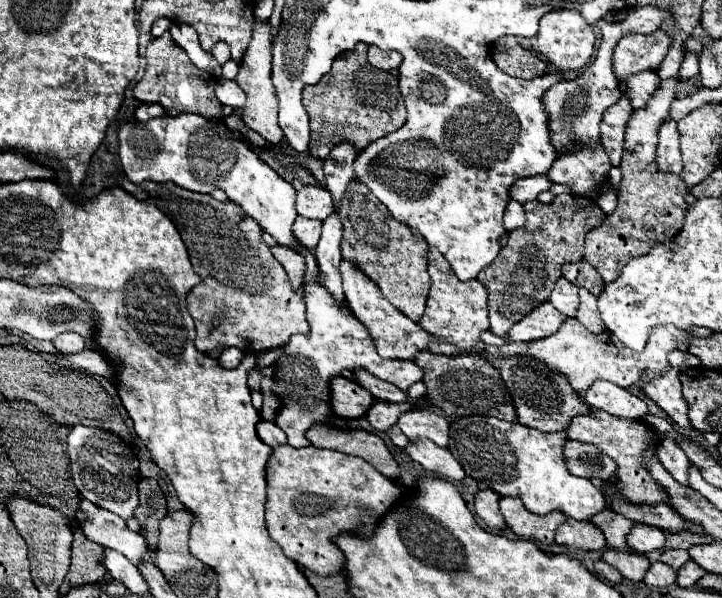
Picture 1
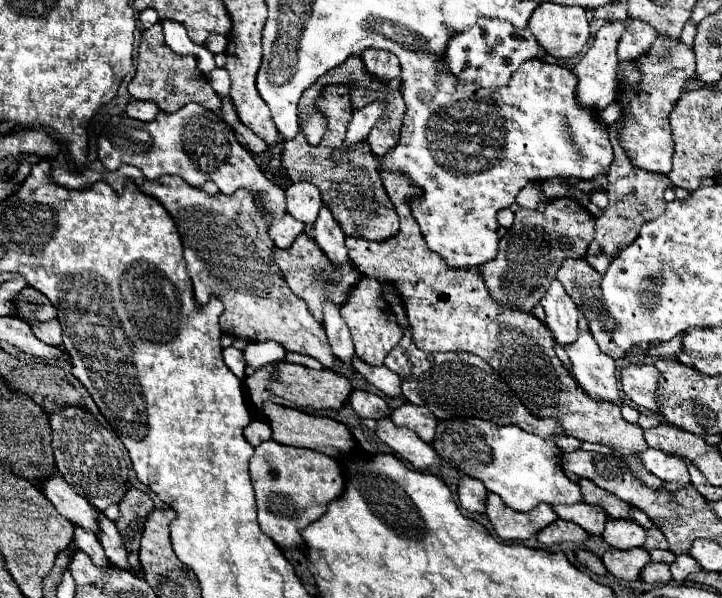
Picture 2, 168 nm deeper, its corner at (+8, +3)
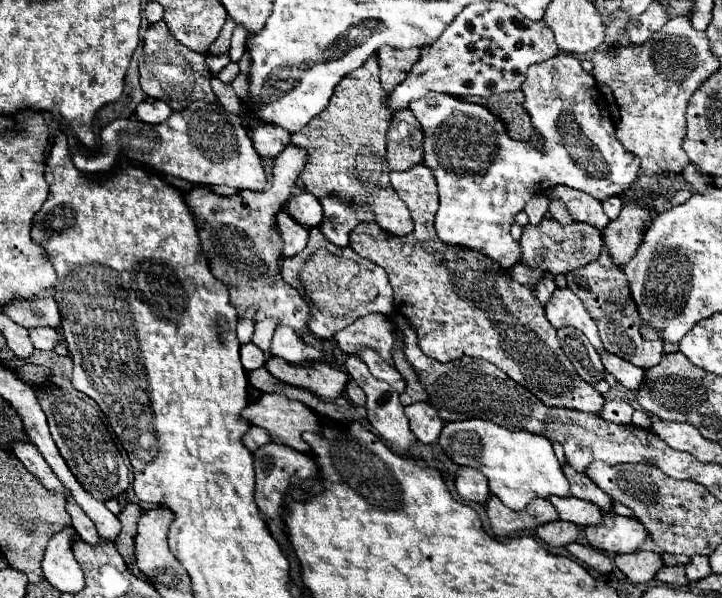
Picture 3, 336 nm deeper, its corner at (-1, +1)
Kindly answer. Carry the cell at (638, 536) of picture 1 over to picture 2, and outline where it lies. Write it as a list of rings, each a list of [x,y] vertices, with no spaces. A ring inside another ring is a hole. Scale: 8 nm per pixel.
[[[608,520],[602,532],[604,542],[618,550],[632,550],[634,546],[642,546],[646,540],[646,530],[634,524],[632,520]]]

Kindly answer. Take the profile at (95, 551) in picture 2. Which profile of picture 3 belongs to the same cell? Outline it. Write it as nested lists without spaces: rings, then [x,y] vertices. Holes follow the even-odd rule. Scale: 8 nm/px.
[[[73,498],[67,500],[67,510],[69,510],[71,518],[73,518],[73,528],[77,530],[77,534],[81,536],[81,540],[87,542],[87,544],[91,544],[91,546],[97,546],[99,534],[97,534],[97,530],[95,530],[95,524],[93,524],[91,518],[77,506],[77,502],[75,502]]]

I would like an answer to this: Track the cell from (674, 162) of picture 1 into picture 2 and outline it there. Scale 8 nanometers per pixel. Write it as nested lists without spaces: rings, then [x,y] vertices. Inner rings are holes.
[[[658,34],[652,48],[632,62],[640,68],[640,84],[636,88],[626,84],[618,86],[618,102],[622,104],[624,122],[616,138],[636,168],[668,174],[672,168],[674,154],[672,128],[668,116],[678,98],[682,96],[686,82],[694,78],[694,52],[682,42],[674,44],[670,38]]]

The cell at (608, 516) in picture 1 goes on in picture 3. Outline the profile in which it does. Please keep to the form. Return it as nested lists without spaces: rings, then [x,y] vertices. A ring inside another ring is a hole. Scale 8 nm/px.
[[[569,496],[569,498],[549,498],[551,504],[557,508],[559,518],[579,524],[579,526],[599,526],[599,522],[603,522],[603,510],[599,510],[599,506]]]

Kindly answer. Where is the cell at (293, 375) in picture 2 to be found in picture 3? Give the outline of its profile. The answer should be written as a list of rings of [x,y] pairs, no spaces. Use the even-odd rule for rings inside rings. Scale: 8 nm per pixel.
[[[269,358],[265,362],[265,368],[281,382],[289,386],[297,386],[303,390],[309,390],[323,402],[333,402],[339,398],[345,390],[345,384],[349,376],[337,368],[331,368],[325,362],[313,362],[309,366],[291,366],[281,358]]]

